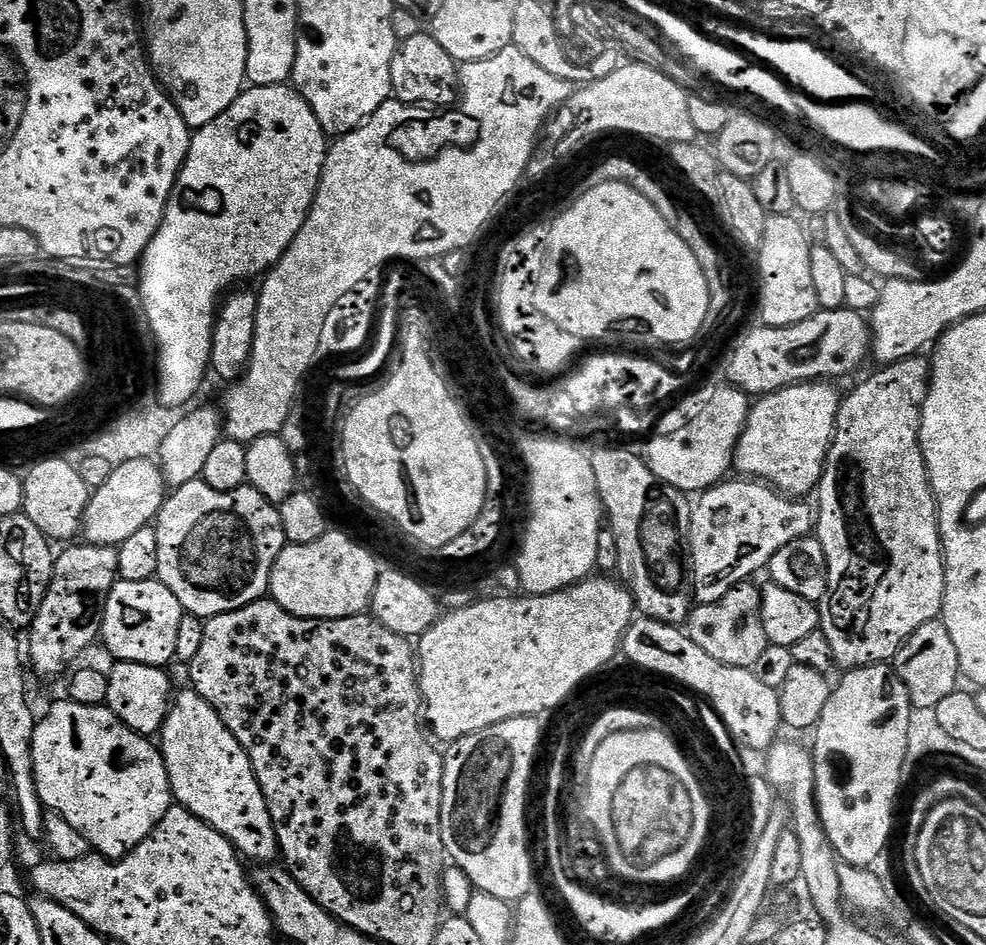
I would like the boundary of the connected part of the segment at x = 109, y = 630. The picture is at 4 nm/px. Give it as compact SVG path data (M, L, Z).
M159 578L146 582L117 579L110 590L104 616L100 619L100 640L105 650L113 656L113 661L125 660L164 668L176 660L178 626L182 626L185 614L178 598L170 594L168 587Z

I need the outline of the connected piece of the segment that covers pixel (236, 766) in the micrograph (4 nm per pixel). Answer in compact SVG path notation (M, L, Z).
M187 691L175 693L174 703L164 719L164 727L158 733L158 747L164 753L164 765L175 803L218 830L218 834L225 836L245 861L253 860L256 866L271 865L275 861L272 859L281 855L280 843L270 818L268 803L262 794L262 786L254 774L254 766L246 750L242 750L238 738L226 730L226 722L218 718L214 706L210 706L210 702L206 702L206 698L199 696L196 691Z

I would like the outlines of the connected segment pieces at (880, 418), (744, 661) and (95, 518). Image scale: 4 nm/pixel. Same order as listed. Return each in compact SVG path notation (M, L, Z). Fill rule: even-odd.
M914 355L914 356L912 356L912 357L911 357L911 358L910 358L910 359L909 359L909 360L899 360L899 361L898 361L898 363L897 363L897 364L890 364L890 365L887 365L887 366L884 366L884 367L881 367L881 368L880 368L880 369L879 369L879 370L876 370L876 371L880 371L880 372L876 372L876 373L874 373L874 374L873 374L873 376L872 376L872 377L870 377L870 378L869 378L869 380L864 380L864 381L862 381L862 382L861 382L861 384L860 384L860 385L858 385L858 386L857 386L857 388L856 388L856 389L854 389L854 390L853 390L853 392L852 392L852 393L850 393L850 394L849 394L849 396L848 396L848 393L847 393L847 395L845 395L845 396L844 396L844 397L843 397L843 399L841 399L841 402L840 402L840 409L839 409L839 410L838 410L838 414L837 414L837 415L836 415L836 435L835 435L835 436L833 436L833 438L832 438L832 445L831 445L831 446L830 446L830 450L829 450L829 451L828 451L828 461L827 461L827 462L825 462L825 464L824 464L824 473L823 473L823 474L822 474L822 478L821 478L821 479L820 479L820 482L819 482L819 485L818 485L818 497L819 497L819 496L820 496L820 512L819 512L819 508L818 508L818 515L817 515L817 516L816 516L816 517L815 517L815 520L814 520L814 535L815 535L815 537L816 537L816 539L818 539L818 540L820 540L820 541L821 541L821 542L822 542L822 550L826 550L826 566L827 566L827 567L828 567L828 595L827 595L827 597L826 597L826 599L825 599L825 600L824 600L824 601L823 601L823 604L822 604L822 607L821 607L821 608L820 608L820 628L821 628L821 629L822 629L822 630L823 630L823 632L824 632L824 633L825 633L825 634L826 634L826 639L827 639L827 640L828 640L828 641L829 641L829 642L830 642L830 648L831 648L831 649L832 649L832 650L834 650L834 658L835 658L835 659L836 659L836 663L837 663L837 665L839 665L839 667L840 667L840 668L841 668L841 669L844 669L844 670L851 670L851 669L854 669L854 668L868 668L868 667L870 667L870 666L871 666L871 665L872 665L872 664L882 664L882 663L885 663L885 662L888 662L888 661L891 661L891 660L892 660L892 659L893 659L893 657L895 657L895 654L896 654L896 652L897 652L897 651L898 651L898 650L899 650L899 649L900 649L900 648L901 648L901 647L902 647L902 645L903 645L903 644L905 644L905 642L907 642L907 641L908 641L908 639L909 639L909 638L910 638L910 634L914 634L914 630L918 630L918 626L926 626L926 622L930 622L930 621L931 621L931 620L935 620L935 619L937 619L937 617L939 617L939 616L940 616L940 615L941 615L941 613L943 613L943 610L944 610L944 591L945 591L945 590L946 590L946 574L945 574L945 573L944 573L944 548L943 548L943 546L941 546L941 545L940 545L940 519L939 519L939 518L938 518L938 514L937 514L937 513L936 513L936 496L935 496L935 495L934 495L934 494L933 494L933 493L932 493L932 487L931 487L931 486L930 486L930 478L929 478L929 477L928 477L928 471L927 471L927 470L926 470L926 458L925 458L925 457L924 457L924 455L923 455L923 454L922 454L922 446L921 446L921 445L920 445L920 408L921 408L921 406L923 406L923 405L924 405L924 399L925 399L925 398L926 398L926 394L927 394L927 393L928 393L928 381L929 381L929 379L930 379L930 364L929 364L929 361L928 361L928 360L927 360L927 359L924 359L924 360L920 360L920 359L924 359L924 358L921 358L921 357L920 357L920 356L919 356L919 355Z
M752 582L740 584L737 588L731 588L722 598L718 598L718 602L696 604L688 613L686 631L690 642L694 642L694 646L700 647L701 650L706 650L706 654L710 654L710 658L714 658L719 664L752 668L758 658L766 654L769 643L760 613L762 592L754 585Z
M155 459L115 465L109 480L88 497L82 525L83 539L90 544L119 546L126 542L126 538L130 538L130 534L138 534L138 530L149 527L155 521L165 499L164 474Z

